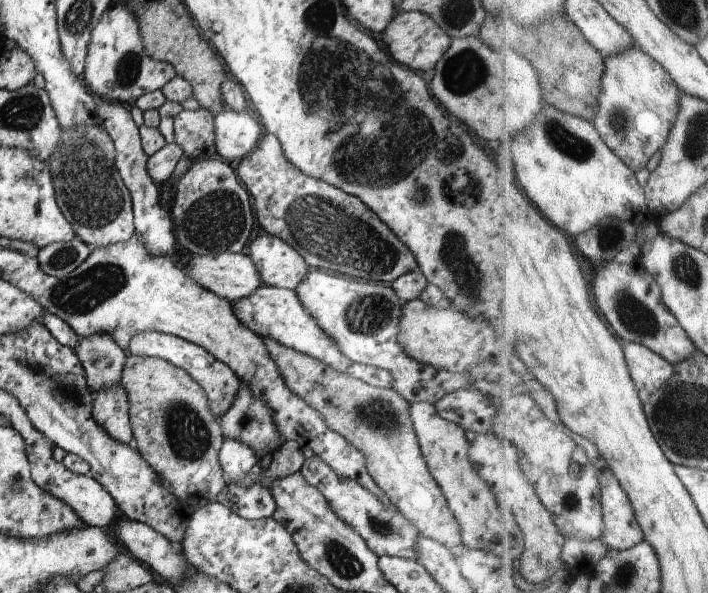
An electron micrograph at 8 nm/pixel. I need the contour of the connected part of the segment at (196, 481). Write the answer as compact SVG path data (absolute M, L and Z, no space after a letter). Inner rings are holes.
M131 355L127 358L121 386L129 398L129 419L133 432L133 444L155 473L175 490L174 495L190 513L212 503L227 484L219 450L223 434L219 418L212 414L205 390L183 368L174 366L160 357Z

